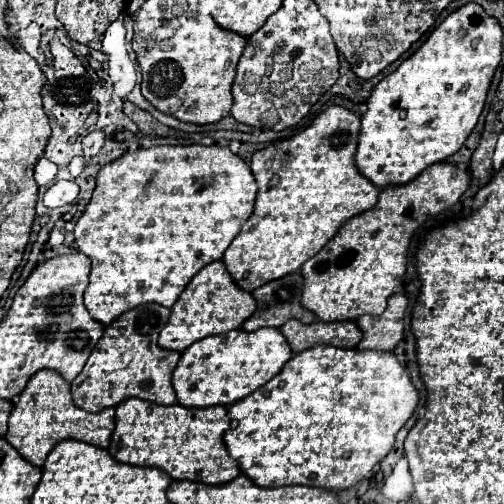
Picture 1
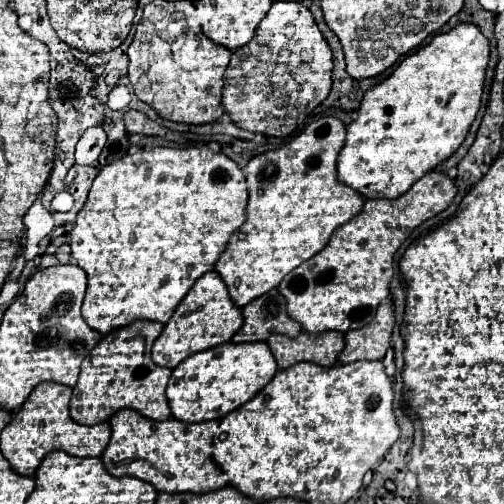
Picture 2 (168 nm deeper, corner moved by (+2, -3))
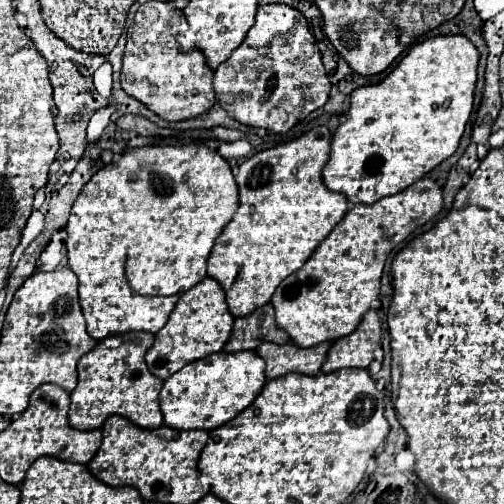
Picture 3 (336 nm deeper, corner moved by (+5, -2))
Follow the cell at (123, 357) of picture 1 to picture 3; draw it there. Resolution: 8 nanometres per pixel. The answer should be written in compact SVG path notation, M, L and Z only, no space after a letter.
M131 331L123 335L111 335L99 341L89 353L79 359L79 383L71 393L69 425L75 429L97 429L109 415L123 415L145 429L163 425L159 409L159 391L163 381L147 369L145 353L153 345L153 335L147 331Z

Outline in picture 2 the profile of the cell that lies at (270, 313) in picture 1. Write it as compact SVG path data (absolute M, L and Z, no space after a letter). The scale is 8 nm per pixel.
M270 290L268 294L252 300L242 308L244 324L234 334L232 342L266 342L270 334L284 334L294 338L302 332L302 328L288 318L286 300L278 290Z

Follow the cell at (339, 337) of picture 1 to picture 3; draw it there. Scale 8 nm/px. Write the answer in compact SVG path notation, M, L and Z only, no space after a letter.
M291 341L287 345L263 343L257 349L257 353L267 363L267 369L265 369L267 379L275 379L291 371L303 373L303 375L317 375L321 371L323 359L327 359L331 345L333 345L331 341L319 343L315 347L299 347Z

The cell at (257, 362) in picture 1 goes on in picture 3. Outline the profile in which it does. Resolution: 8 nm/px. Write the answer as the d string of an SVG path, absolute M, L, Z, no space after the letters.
M255 351L207 355L171 375L161 389L165 425L175 429L215 429L253 403L265 385L265 361Z

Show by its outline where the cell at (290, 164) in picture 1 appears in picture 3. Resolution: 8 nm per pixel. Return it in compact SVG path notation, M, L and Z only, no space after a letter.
M317 125L299 139L259 151L241 163L237 173L237 185L241 195L239 209L215 241L215 247L211 249L207 261L207 275L219 281L219 285L225 289L227 305L233 317L249 315L251 311L267 303L277 285L309 259L317 245L349 211L345 195L329 191L323 183L323 167L329 161L329 147L331 131L325 125Z

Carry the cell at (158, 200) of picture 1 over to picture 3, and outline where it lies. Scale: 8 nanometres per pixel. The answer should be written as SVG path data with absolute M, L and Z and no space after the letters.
M189 143L189 145L181 145L181 147L137 147L129 153L125 153L117 163L109 163L107 167L103 167L99 173L95 173L91 177L91 181L83 187L81 195L77 197L71 215L69 215L69 223L67 223L67 257L69 257L69 267L73 269L73 273L79 277L79 301L81 301L81 309L87 321L87 331L93 339L101 341L107 335L119 335L119 333L127 333L127 331L149 331L149 333L157 333L169 319L169 313L173 311L177 299L181 293L185 293L187 289L191 289L193 285L197 285L207 273L207 257L211 253L211 247L215 245L215 239L221 235L223 227L233 219L235 211L239 205L239 191L237 191L237 183L235 177L231 173L229 163L213 149L209 149L207 145L197 145L197 143Z

